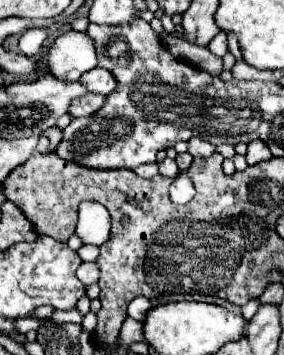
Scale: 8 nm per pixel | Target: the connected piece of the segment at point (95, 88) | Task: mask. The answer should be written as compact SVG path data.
M94 67L94 69L86 71L86 75L82 75L80 81L88 87L88 91L100 93L100 95L108 95L116 87L114 75L110 75L110 71L106 71L102 67Z

